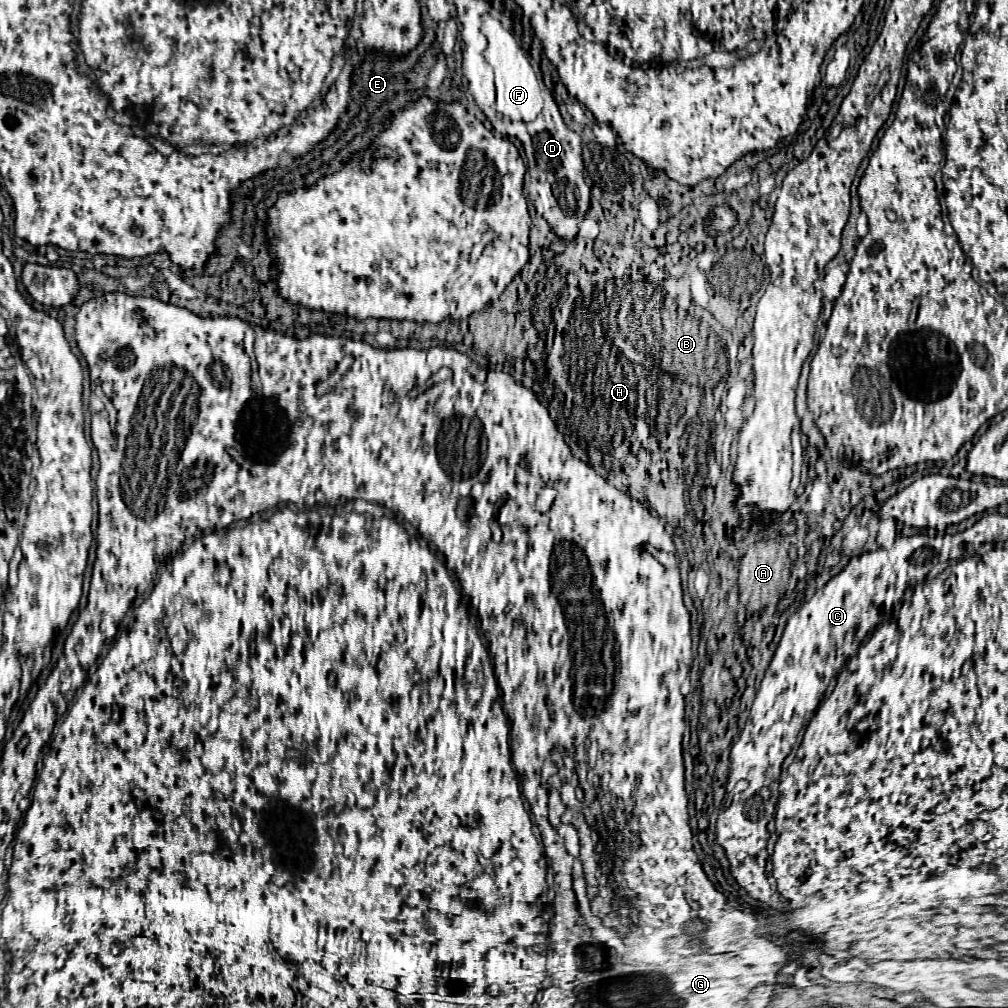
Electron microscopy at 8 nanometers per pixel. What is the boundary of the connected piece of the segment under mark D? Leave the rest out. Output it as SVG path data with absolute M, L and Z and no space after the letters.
M545 90L545 106L535 118L535 122L511 122L505 124L503 134L515 136L521 140L527 156L529 172L529 198L553 232L563 240L573 240L577 234L577 224L589 208L589 186L583 176L583 158L581 158L581 136L575 134L563 122L557 104L551 92Z

